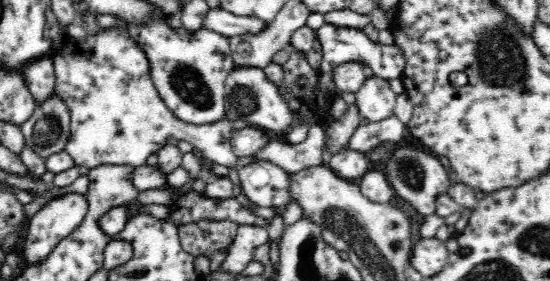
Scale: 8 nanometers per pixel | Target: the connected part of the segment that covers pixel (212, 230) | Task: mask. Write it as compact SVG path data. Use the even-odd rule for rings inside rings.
M200 220L178 226L182 248L192 256L205 256L216 264L229 250L240 224L220 220Z

